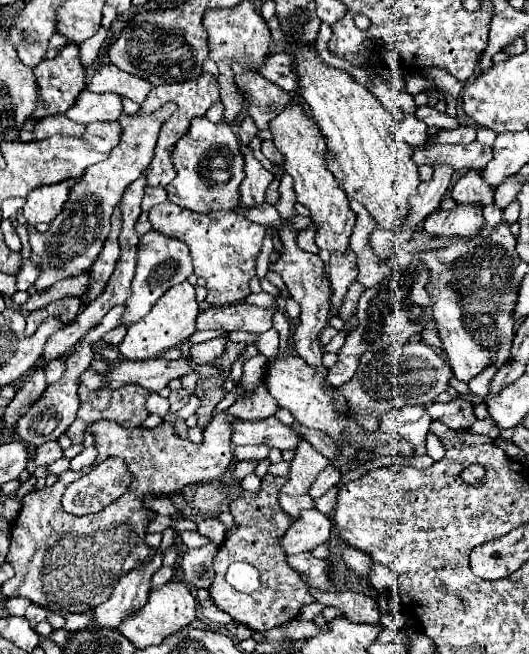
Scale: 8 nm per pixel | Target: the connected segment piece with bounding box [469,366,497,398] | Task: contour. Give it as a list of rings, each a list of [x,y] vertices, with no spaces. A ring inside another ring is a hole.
[[[487,366],[487,368],[485,368],[483,372],[479,372],[473,380],[469,380],[469,388],[471,388],[477,396],[483,398],[483,396],[489,392],[489,382],[493,380],[495,374],[497,374],[497,366],[495,366],[495,368],[493,368],[493,366],[491,366],[491,368]]]

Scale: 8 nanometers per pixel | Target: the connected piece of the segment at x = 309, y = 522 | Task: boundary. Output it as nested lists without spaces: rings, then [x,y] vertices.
[[[317,508],[303,510],[289,530],[281,538],[281,546],[287,554],[309,552],[319,544],[325,544],[331,534],[331,522]]]

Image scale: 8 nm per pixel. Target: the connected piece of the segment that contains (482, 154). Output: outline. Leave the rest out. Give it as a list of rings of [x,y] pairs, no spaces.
[[[471,142],[467,146],[443,146],[443,148],[415,148],[413,160],[417,166],[451,166],[455,172],[467,172],[471,168],[485,168],[491,160],[491,148]]]

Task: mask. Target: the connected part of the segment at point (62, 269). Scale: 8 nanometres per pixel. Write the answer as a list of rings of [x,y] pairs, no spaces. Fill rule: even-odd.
[[[167,102],[151,114],[123,112],[119,118],[121,138],[119,138],[117,146],[109,152],[109,158],[95,166],[89,166],[85,170],[85,174],[79,178],[79,182],[71,188],[63,210],[51,222],[49,232],[45,232],[45,234],[31,232],[29,234],[31,252],[33,252],[31,262],[41,266],[41,276],[35,282],[35,288],[39,292],[47,290],[57,280],[83,274],[97,260],[99,252],[103,250],[103,242],[109,234],[109,228],[111,228],[113,206],[123,198],[125,188],[133,180],[137,180],[139,174],[151,164],[159,128],[163,126],[163,122],[167,118],[171,118],[171,114],[175,110],[177,110],[177,104]]]

